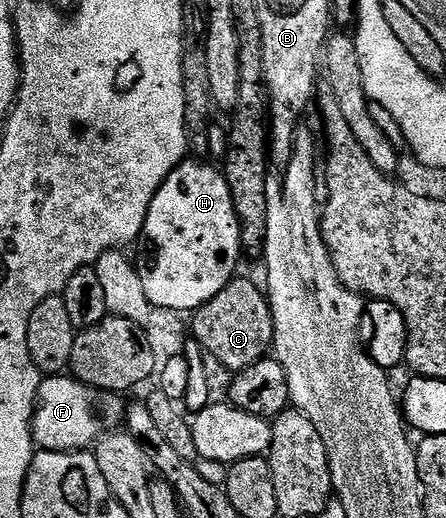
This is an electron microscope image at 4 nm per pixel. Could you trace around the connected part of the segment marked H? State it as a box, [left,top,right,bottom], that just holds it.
[136,158,243,314]

